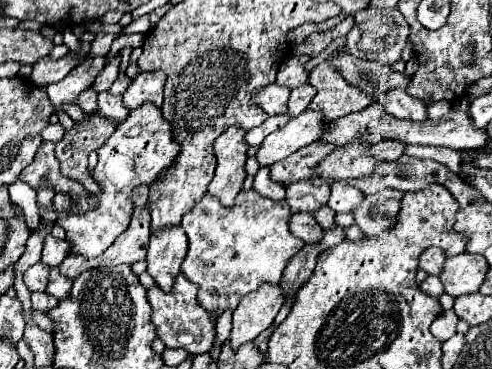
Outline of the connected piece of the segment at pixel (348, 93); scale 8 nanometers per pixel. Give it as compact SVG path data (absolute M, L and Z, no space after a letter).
M331 59L321 61L313 71L309 83L317 89L309 109L323 111L325 119L345 117L349 113L361 111L373 103L373 99L359 87L351 87L341 71L331 65Z

